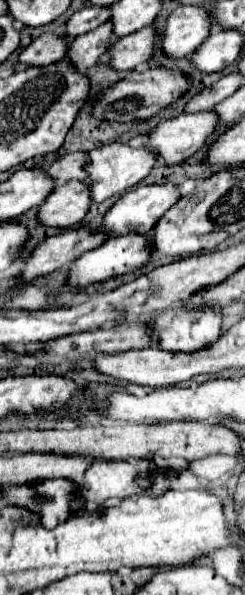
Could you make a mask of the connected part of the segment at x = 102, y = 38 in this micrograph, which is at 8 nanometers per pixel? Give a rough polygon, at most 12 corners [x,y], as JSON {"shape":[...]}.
{"shape":[[110,22],[70,40],[68,56],[88,70],[112,46]]}

